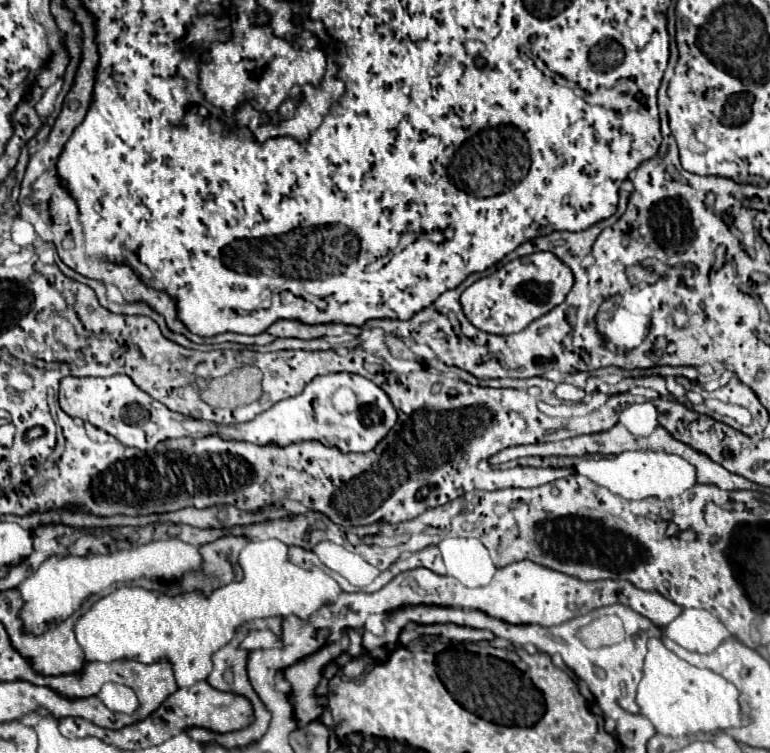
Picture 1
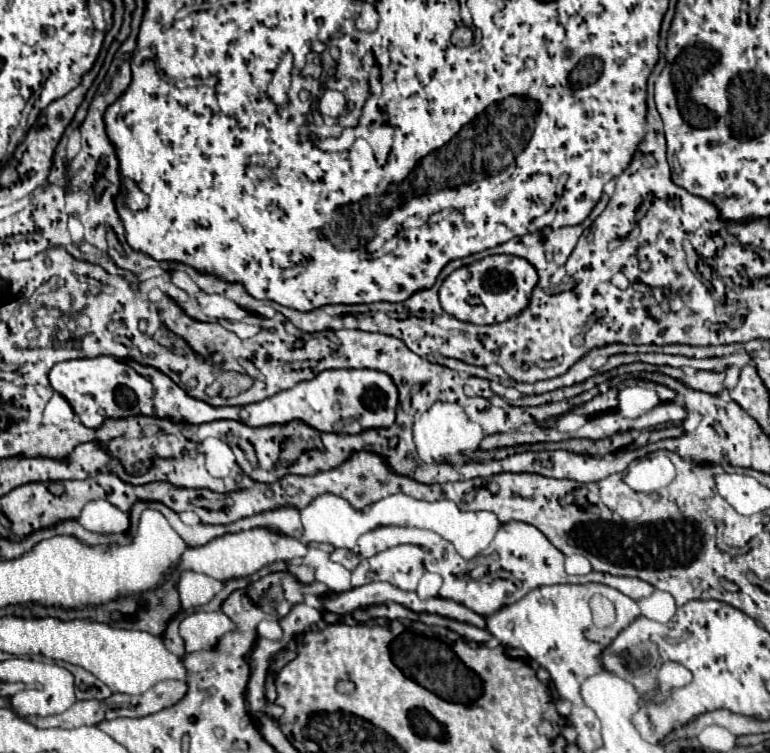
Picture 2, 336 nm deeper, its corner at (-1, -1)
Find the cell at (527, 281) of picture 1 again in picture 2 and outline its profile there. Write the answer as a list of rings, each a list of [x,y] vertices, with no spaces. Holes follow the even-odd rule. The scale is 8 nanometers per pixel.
[[[488,255],[480,261],[452,271],[438,291],[442,309],[464,323],[490,325],[516,317],[526,305],[530,291],[538,283],[536,269],[516,255]]]

